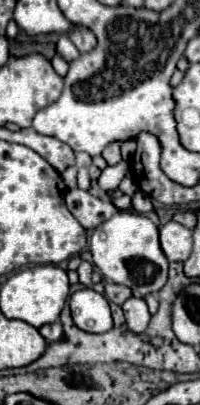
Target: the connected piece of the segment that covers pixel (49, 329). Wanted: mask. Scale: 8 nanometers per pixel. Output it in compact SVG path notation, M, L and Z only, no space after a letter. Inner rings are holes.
M52 322L52 324L46 324L40 328L40 334L44 336L46 342L56 342L62 338L62 326L60 322Z

